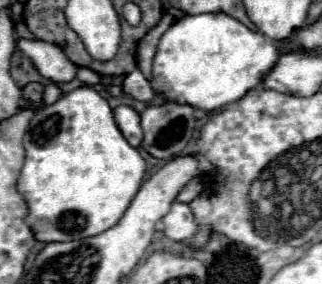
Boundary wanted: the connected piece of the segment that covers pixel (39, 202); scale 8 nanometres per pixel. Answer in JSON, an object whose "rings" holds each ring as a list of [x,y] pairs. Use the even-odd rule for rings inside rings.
{"rings":[[[82,85],[58,99],[54,105],[38,111],[24,135],[26,161],[18,177],[18,191],[28,203],[26,223],[38,241],[72,241],[98,235],[120,221],[130,201],[140,189],[146,173],[146,161],[118,129],[110,103],[88,85]]]}

